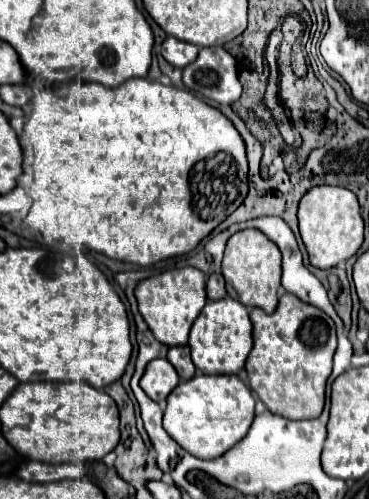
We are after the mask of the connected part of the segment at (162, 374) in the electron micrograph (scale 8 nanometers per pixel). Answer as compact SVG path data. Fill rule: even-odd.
M157 358L147 364L145 374L141 378L141 388L145 390L145 394L151 400L165 406L165 400L167 400L169 392L177 386L177 382L179 382L179 376L177 376L175 368L169 364L169 360Z

